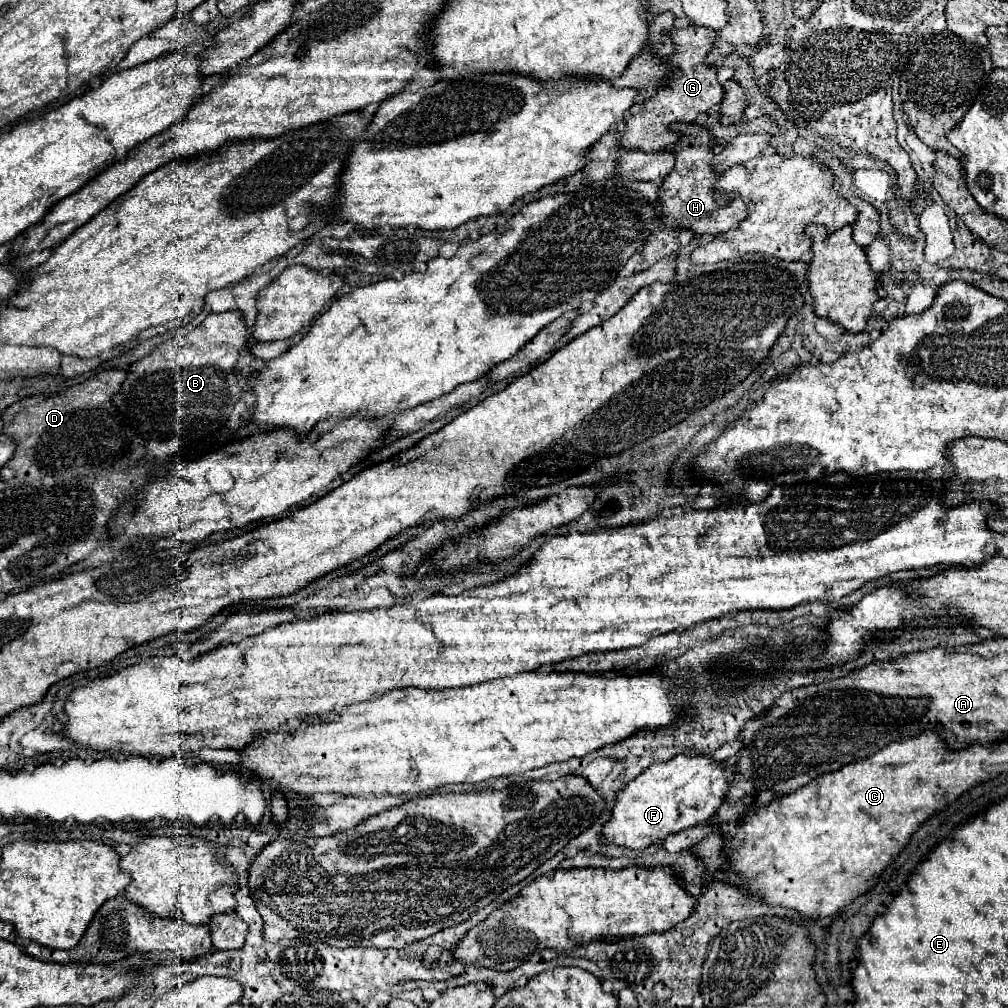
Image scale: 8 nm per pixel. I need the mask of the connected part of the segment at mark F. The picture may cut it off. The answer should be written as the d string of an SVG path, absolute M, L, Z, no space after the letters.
M680 753L666 763L650 765L618 795L608 823L604 823L600 841L606 845L648 849L670 833L706 823L728 795L728 773L714 763L710 755Z

